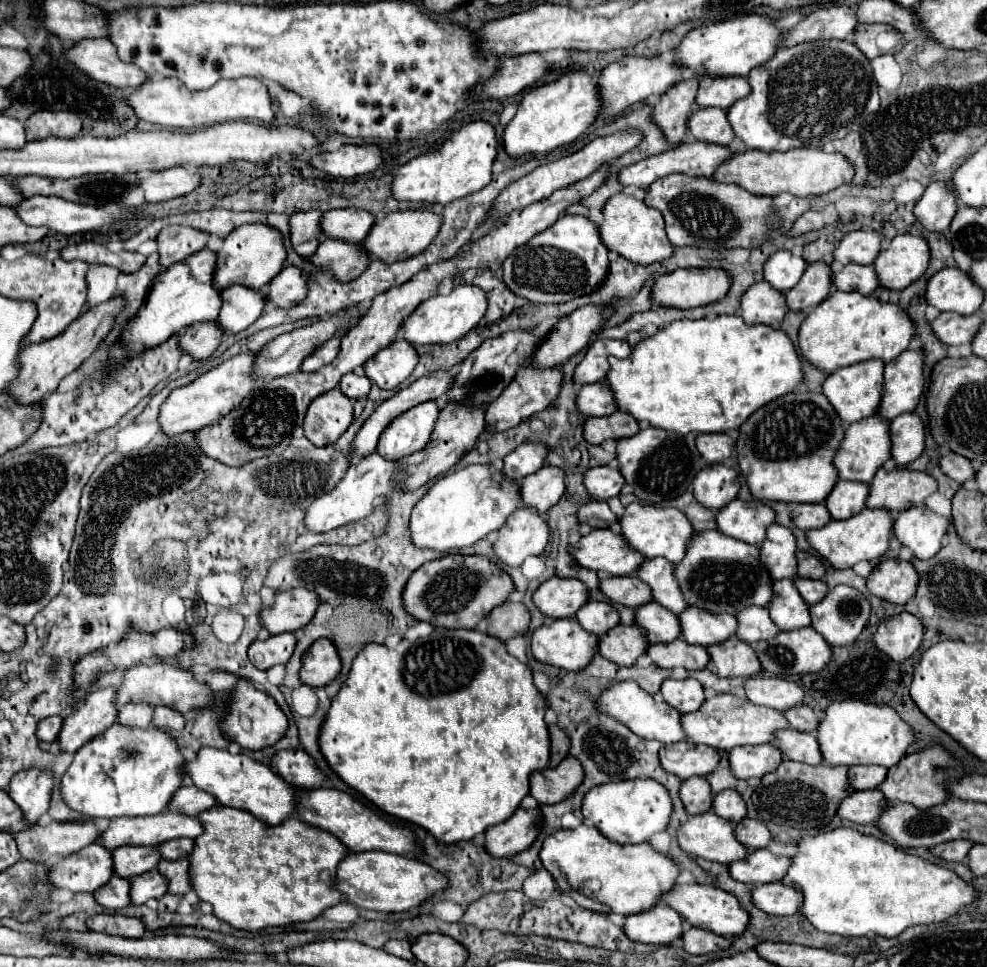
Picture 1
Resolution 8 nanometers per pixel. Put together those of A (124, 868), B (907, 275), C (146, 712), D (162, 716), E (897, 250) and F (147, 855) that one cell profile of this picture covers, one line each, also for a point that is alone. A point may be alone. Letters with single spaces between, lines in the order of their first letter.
A F
B E
C
D

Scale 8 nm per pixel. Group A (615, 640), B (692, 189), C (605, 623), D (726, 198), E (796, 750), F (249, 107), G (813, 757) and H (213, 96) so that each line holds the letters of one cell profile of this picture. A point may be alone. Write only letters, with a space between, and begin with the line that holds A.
A
B D
C
E G
F H

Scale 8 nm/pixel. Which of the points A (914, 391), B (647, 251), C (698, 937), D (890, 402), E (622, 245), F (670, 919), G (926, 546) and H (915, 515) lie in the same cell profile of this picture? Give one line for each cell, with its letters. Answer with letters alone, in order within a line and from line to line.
A D
B E
C
F
G H

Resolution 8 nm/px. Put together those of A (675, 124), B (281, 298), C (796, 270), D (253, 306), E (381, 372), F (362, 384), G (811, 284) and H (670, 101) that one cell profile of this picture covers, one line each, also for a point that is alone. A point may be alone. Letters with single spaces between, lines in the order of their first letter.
A H
B
C
D
E
F
G

